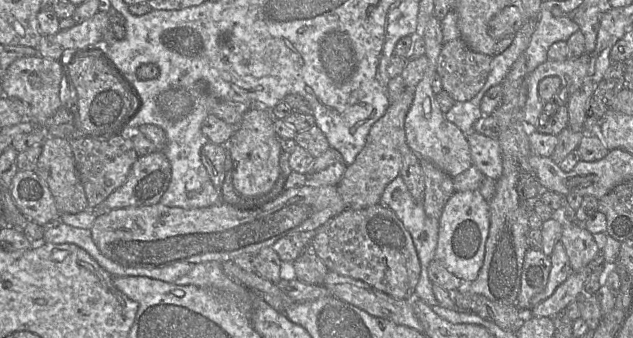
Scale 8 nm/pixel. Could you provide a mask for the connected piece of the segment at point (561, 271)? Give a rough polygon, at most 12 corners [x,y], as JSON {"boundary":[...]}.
{"boundary":[[562,242],[550,255],[544,290],[532,297],[530,310],[549,298],[573,272]]}

